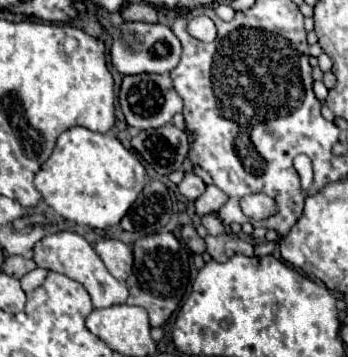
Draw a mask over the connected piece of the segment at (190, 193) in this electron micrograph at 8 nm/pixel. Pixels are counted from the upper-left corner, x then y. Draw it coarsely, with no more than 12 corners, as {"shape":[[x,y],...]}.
{"shape":[[187,173],[177,187],[187,199],[197,199],[205,191],[201,177]]}

